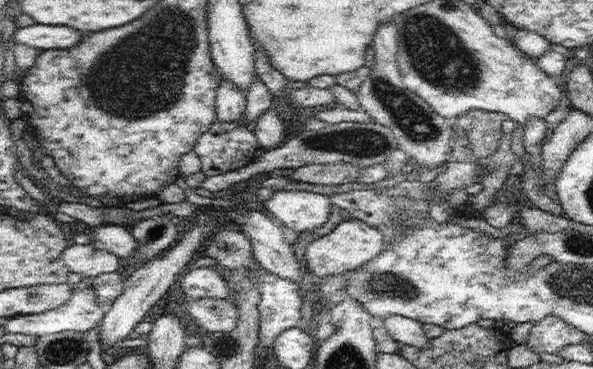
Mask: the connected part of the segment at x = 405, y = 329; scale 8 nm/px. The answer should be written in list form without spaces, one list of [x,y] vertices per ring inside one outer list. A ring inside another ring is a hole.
[[[388,315],[382,323],[389,335],[401,343],[401,345],[424,348],[429,341],[422,328],[422,323],[413,318],[402,315]]]

